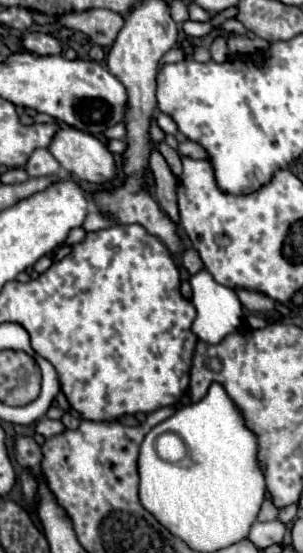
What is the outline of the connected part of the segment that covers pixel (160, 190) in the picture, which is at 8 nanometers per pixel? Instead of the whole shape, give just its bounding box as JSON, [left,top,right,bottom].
[149,150,179,224]

